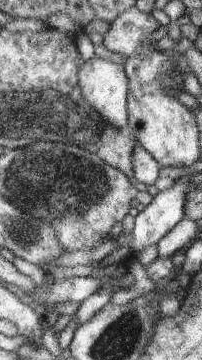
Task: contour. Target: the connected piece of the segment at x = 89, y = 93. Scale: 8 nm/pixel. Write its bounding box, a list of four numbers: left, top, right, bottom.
[79,57,131,132]

